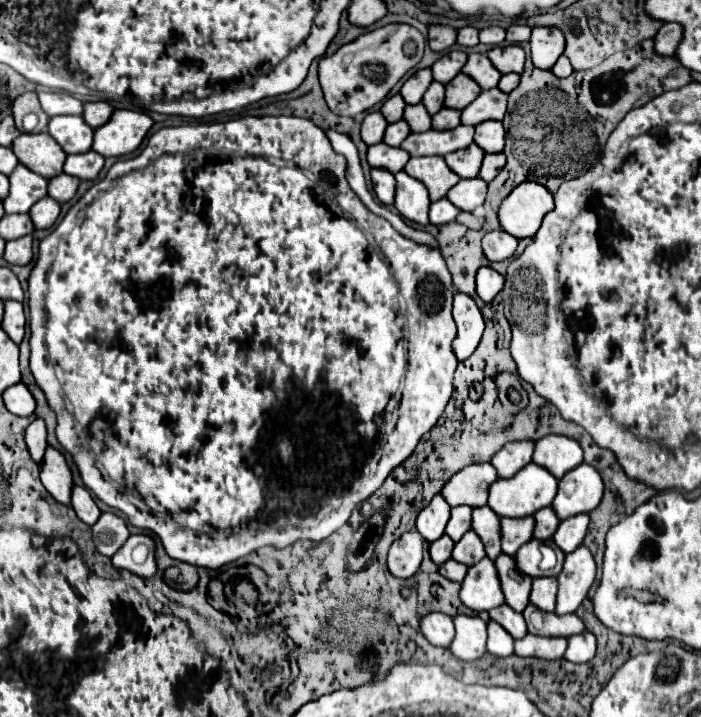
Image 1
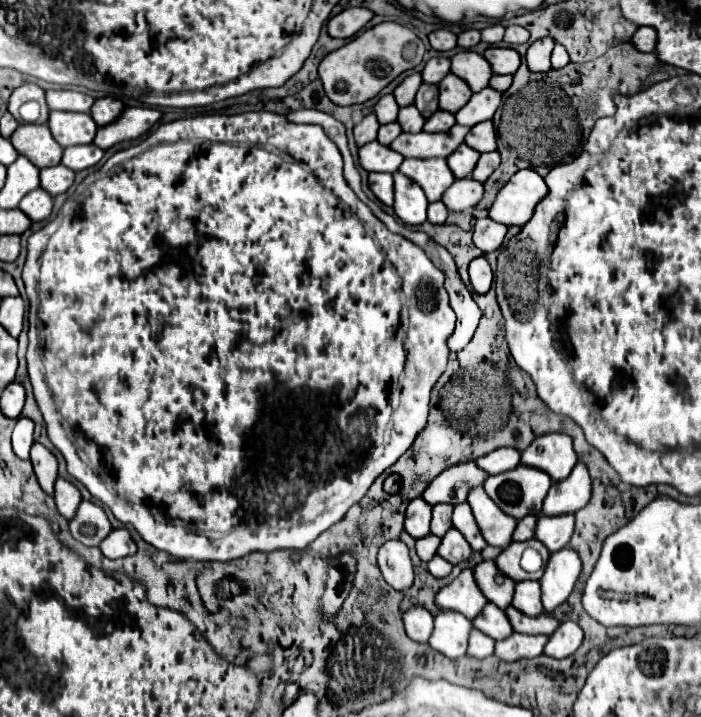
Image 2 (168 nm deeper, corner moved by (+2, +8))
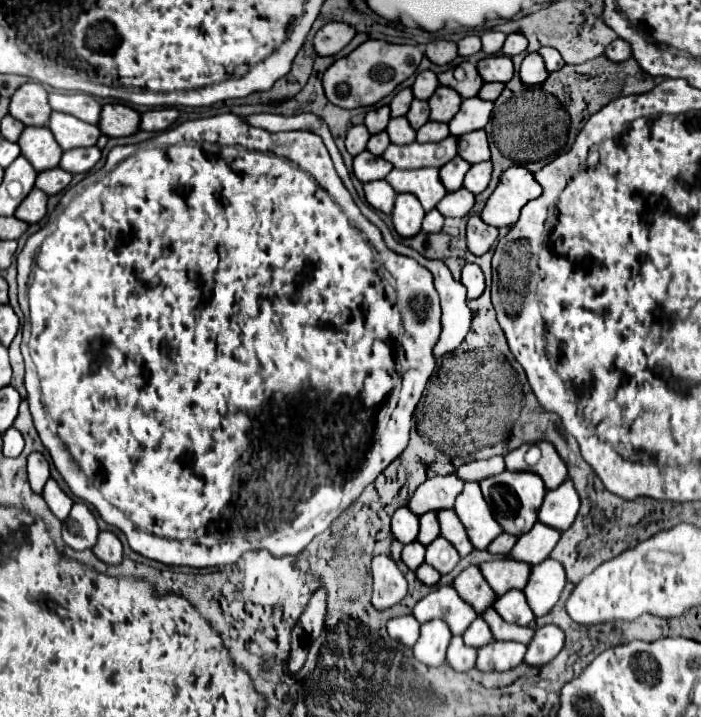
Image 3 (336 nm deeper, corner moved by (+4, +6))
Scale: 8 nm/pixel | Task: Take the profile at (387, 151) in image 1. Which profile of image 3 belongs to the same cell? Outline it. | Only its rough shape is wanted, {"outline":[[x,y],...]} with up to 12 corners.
{"outline":[[367,150],[353,158],[363,184],[383,180],[393,166]]}

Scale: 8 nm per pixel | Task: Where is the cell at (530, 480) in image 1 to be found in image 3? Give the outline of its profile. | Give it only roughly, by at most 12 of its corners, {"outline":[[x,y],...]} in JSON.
{"outline":[[533,472],[481,480],[503,532],[521,536],[537,522],[545,484]]}

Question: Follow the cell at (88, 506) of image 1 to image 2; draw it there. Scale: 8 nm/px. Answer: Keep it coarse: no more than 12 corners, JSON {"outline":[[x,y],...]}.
{"outline":[[65,478],[55,482],[59,512],[71,520],[81,504],[81,492]]}

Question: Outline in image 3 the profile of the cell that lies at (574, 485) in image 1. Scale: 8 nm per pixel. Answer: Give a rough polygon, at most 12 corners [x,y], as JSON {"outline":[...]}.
{"outline":[[571,480],[545,494],[539,522],[565,532],[579,510]]}

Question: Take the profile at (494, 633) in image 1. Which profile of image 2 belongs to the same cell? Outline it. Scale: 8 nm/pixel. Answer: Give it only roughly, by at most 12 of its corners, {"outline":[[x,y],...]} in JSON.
{"outline":[[473,630],[467,656],[487,658],[493,654],[495,640]]}

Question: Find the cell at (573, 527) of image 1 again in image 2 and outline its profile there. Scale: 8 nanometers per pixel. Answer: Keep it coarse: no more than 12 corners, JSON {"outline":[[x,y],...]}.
{"outline":[[539,516],[535,538],[551,552],[573,536],[575,516]]}

